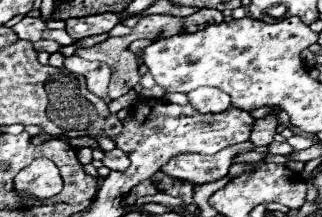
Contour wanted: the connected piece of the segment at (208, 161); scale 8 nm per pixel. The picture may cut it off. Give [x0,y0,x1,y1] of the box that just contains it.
[162,141,254,185]

